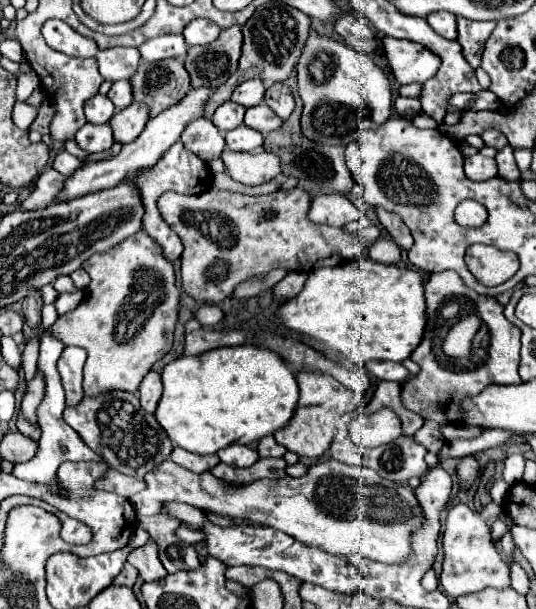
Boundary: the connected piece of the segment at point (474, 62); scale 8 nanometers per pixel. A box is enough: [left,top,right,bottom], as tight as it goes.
[457,18,497,68]

